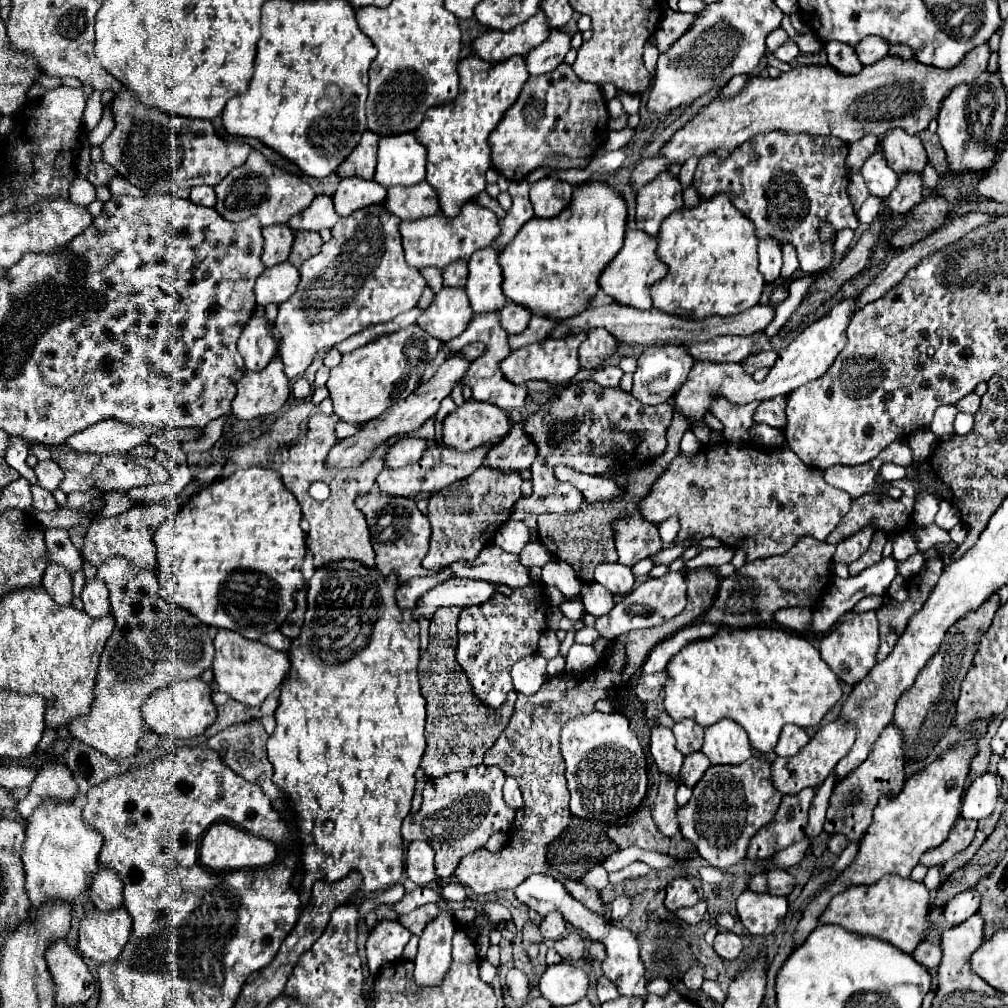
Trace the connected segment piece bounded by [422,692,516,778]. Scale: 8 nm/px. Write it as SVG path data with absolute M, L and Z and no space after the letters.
M510 692L506 702L500 706L502 712L490 712L490 706L486 706L486 712L482 712L482 704L478 708L470 708L470 712L454 712L454 714L436 714L438 702L450 702L450 696L424 696L426 698L426 752L422 758L422 768L428 778L440 778L444 774L464 770L470 766L482 764L484 754L492 748L492 744L498 740L498 736L508 726L508 720L514 710L516 692Z

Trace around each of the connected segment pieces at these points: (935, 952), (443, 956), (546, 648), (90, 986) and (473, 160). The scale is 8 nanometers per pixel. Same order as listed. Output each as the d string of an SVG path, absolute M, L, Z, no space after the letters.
M920 942L918 948L912 952L914 960L918 960L918 964L926 966L928 970L936 968L940 964L940 956L942 956L942 950L938 948L938 944L930 944L930 942Z
M440 910L440 914L424 928L414 960L414 978L418 986L434 986L442 982L442 976L450 968L454 930L454 916L446 910Z
M546 630L546 632L544 632L544 636L540 638L540 648L538 648L538 652L540 652L546 660L558 656L558 652L560 652L560 642L558 642L554 630Z
M60 940L52 944L46 952L48 970L54 982L54 1002L56 1006L76 1006L86 1004L94 994L94 978L84 964L84 960L76 954L74 948Z
M476 54L458 62L458 74L458 96L448 104L432 106L416 130L418 140L428 148L426 182L438 192L440 208L446 216L456 216L464 202L472 200L486 188L484 174L490 168L488 134L516 102L530 76L524 56L510 56L510 60L502 60L502 64L490 64Z

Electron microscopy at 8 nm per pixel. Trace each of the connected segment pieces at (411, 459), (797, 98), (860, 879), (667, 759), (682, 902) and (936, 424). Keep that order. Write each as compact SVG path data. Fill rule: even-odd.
M398 438L392 446L386 448L386 456L384 456L384 466L386 468L402 468L408 464L414 464L422 452L426 450L426 440L420 438Z
M984 42L968 52L958 66L948 70L920 64L916 58L904 60L900 56L884 56L878 64L864 66L858 74L842 74L830 64L806 64L790 68L778 78L752 76L750 86L738 96L724 102L712 100L702 108L700 114L666 142L662 152L666 152L672 162L680 164L690 156L704 156L710 150L718 150L720 156L726 156L748 138L770 130L830 134L846 140L846 144L856 142L866 134L880 136L892 128L918 134L938 116L942 100L954 86L970 82L986 70L988 58L990 44Z
M972 732L970 738L948 748L932 764L912 774L898 794L884 796L878 802L878 808L874 810L874 822L862 838L862 846L856 860L842 872L840 878L828 884L826 890L822 890L820 896L806 906L804 916L794 934L794 946L800 946L806 940L806 936L818 926L818 920L826 910L828 902L840 892L844 892L850 884L874 884L876 880L888 874L898 874L906 878L928 848L936 848L946 840L954 822L960 818L964 784L970 774L970 764L978 754L978 740L980 736Z
M654 724L652 726L652 738L650 738L650 754L658 766L658 772L678 778L680 776L680 766L684 756L676 750L674 746L674 734L670 728Z
M674 878L666 886L666 908L670 912L676 912L680 908L690 908L698 902L698 894L694 884L688 878Z
M940 406L936 412L934 412L934 420L930 424L930 430L940 438L940 440L948 440L950 434L954 434L954 428L952 428L952 422L954 422L954 416L956 416L956 406Z

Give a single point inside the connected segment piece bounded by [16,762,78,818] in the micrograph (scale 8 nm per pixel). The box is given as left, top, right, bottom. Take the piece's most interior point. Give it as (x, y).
(55, 781)

